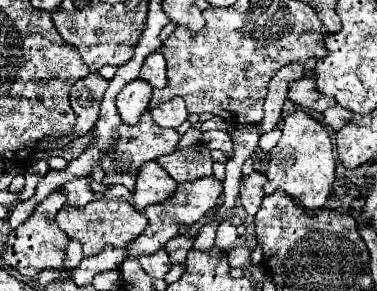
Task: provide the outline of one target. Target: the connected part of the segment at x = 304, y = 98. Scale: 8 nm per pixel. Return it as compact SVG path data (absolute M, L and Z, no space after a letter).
M302 78L302 80L296 80L296 82L290 82L290 88L288 88L288 98L298 104L298 106L306 106L306 108L312 108L316 112L324 112L326 108L334 106L336 100L322 94L316 84L314 84L314 78Z

